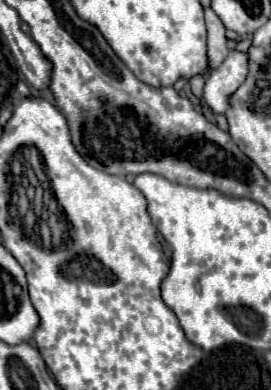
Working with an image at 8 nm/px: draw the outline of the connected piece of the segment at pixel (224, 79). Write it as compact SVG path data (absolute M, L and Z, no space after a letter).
M232 50L220 68L212 70L206 78L204 100L214 114L224 114L228 108L228 96L246 80L248 76L248 54Z

